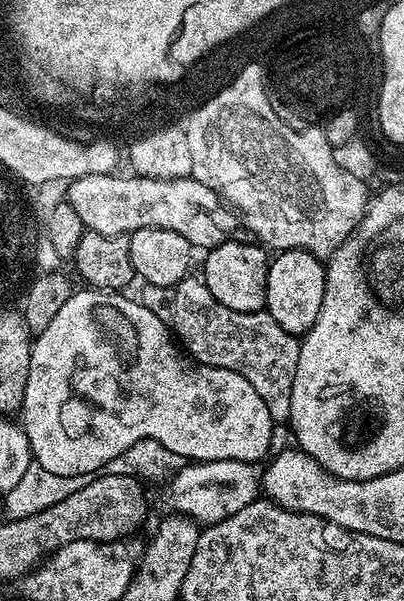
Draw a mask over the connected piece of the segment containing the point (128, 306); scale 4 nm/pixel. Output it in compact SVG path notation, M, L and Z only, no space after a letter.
M82 287L82 290L71 292L68 303L64 303L64 307L60 307L60 312L52 318L52 323L48 323L48 327L44 327L44 331L37 334L33 338L30 347L30 366L28 367L28 383L24 387L24 399L22 400L22 408L20 410L20 424L22 430L26 433L26 438L30 444L30 456L35 462L38 462L40 467L44 467L47 471L52 471L55 475L60 476L76 476L86 475L88 472L97 474L99 471L105 470L106 464L110 460L116 459L122 452L128 451L130 447L137 440L142 439L156 439L168 447L170 451L174 451L176 455L180 455L182 458L189 459L191 462L196 461L248 461L251 463L261 462L261 457L265 458L267 454L271 452L269 447L269 440L276 434L276 423L272 419L272 415L268 415L268 407L264 403L264 399L260 399L260 395L256 392L256 387L252 387L252 383L248 383L248 379L244 379L244 375L240 375L236 371L228 371L224 367L212 367L211 365L200 365L193 357L187 355L180 348L179 342L172 336L171 330L168 328L167 322L162 321L149 309L146 305L141 305L138 301L133 301L130 297L125 297L127 294L122 291L107 291L104 289L91 289L89 287Z

